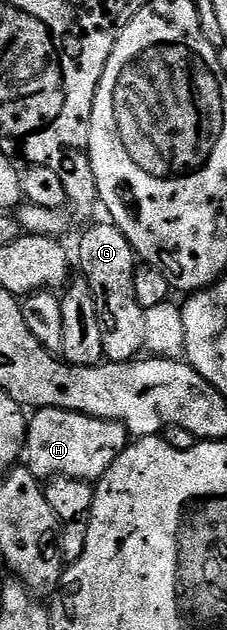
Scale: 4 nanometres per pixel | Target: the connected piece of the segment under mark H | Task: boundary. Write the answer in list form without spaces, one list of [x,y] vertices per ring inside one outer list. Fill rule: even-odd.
[[[40,408],[27,421],[27,441],[23,444],[21,460],[41,482],[52,476],[98,482],[128,443],[129,433],[123,424],[64,408]]]

